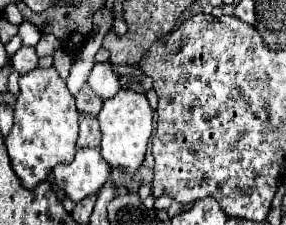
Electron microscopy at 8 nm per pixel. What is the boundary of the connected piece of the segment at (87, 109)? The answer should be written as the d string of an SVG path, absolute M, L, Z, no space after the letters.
M85 82L83 88L75 96L75 104L77 104L77 112L79 114L93 114L93 116L97 116L101 106L103 106L103 100L97 98L97 94L93 94L91 86Z

